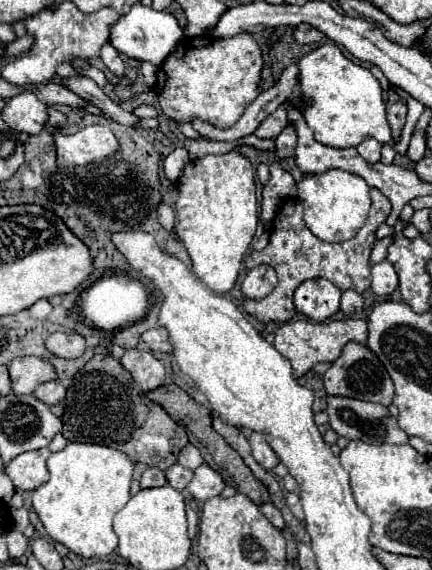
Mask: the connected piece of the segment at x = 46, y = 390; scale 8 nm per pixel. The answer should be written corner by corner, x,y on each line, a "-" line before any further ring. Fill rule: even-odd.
44,382
44,384
40,384
36,390
34,390
34,396
38,398
38,400
42,400
44,404
48,404
48,406
52,406
52,404
60,404
62,400
64,400
64,396
66,396
66,388
60,384
60,382

